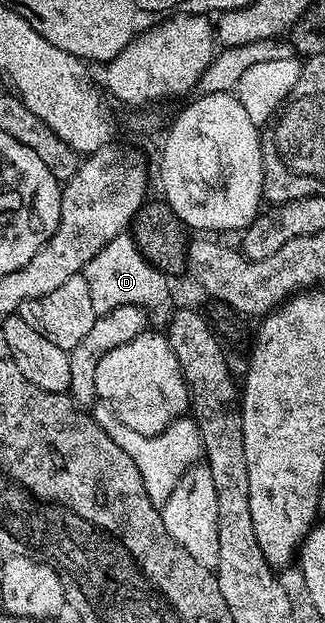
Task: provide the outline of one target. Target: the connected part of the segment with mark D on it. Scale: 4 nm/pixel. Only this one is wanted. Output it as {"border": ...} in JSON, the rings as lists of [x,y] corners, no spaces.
{"border":[[[130,234],[113,237],[93,261],[89,261],[86,272],[87,284],[93,293],[93,309],[96,315],[104,315],[121,305],[137,305],[147,312],[150,322],[163,329],[171,317],[171,287],[168,276],[157,270],[139,251]]]}

